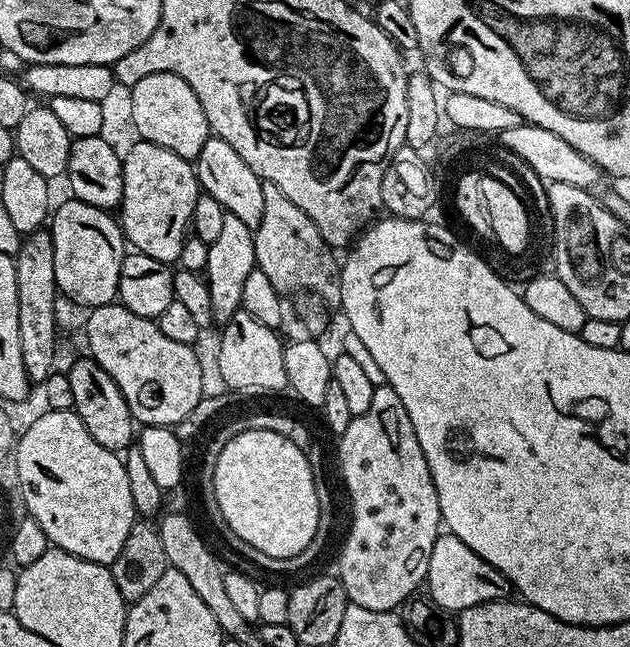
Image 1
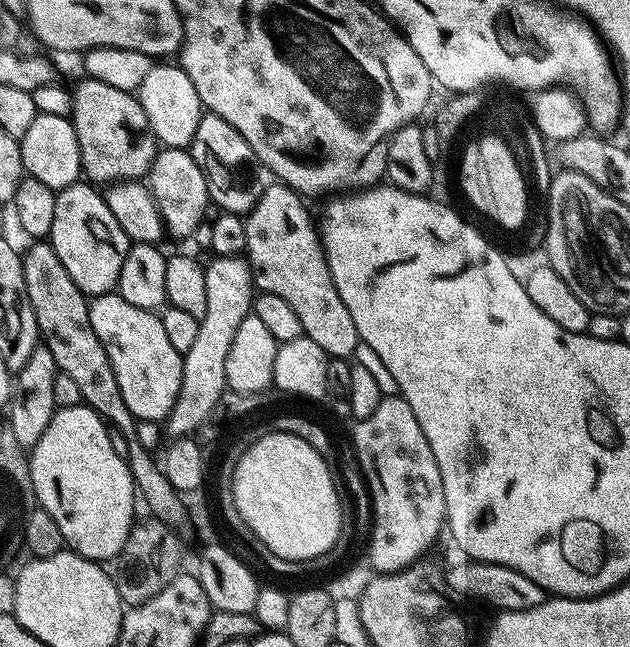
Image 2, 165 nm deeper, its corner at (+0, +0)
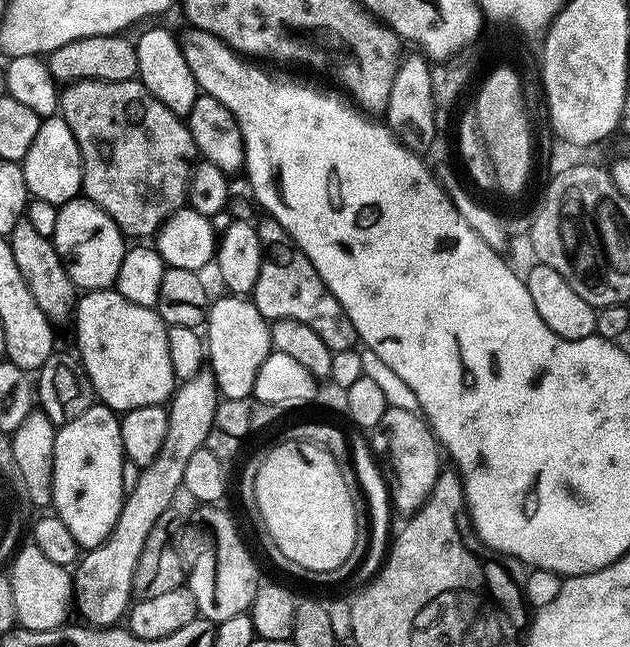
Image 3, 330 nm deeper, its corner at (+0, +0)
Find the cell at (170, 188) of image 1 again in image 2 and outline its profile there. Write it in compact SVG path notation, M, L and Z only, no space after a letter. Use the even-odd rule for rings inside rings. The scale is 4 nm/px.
M161 147L156 153L152 169L148 171L146 183L151 188L152 197L155 198L160 216L164 219L167 235L195 237L198 226L205 223L204 211L210 208L210 199L204 171L191 151Z

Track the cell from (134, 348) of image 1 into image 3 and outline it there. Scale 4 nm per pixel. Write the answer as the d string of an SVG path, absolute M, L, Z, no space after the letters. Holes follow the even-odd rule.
M88 290L77 299L74 313L74 323L76 322L76 344L80 347L78 351L78 359L84 366L84 373L90 378L92 383L92 391L98 397L99 403L105 408L111 408L117 414L123 414L130 410L138 410L142 406L161 406L167 405L171 401L173 392L178 387L178 381L174 374L174 366L170 366L170 346L166 346L166 338L168 337L169 325L165 324L160 313L155 308L147 308L146 306L138 306L134 302L130 302L126 298L122 298L122 294L115 290Z

